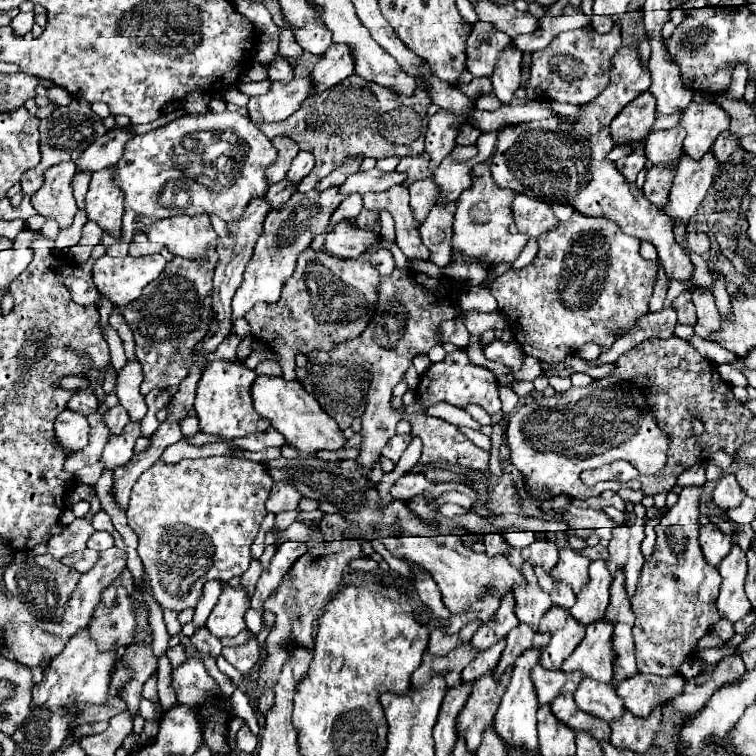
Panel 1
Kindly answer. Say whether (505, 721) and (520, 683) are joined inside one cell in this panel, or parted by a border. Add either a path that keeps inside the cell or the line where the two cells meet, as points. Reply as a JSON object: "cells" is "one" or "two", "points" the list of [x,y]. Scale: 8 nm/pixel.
{"cells":"one","points":[[507,706]]}

